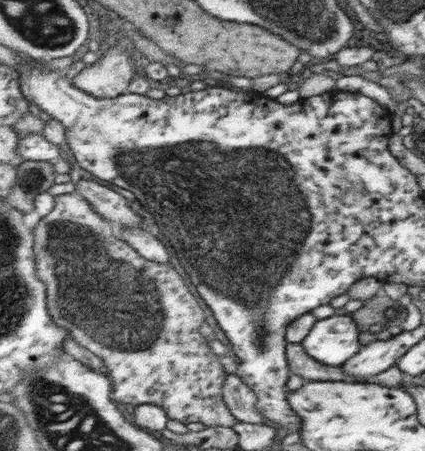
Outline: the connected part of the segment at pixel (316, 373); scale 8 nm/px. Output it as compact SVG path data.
M287 343L287 358L290 360L292 374L302 375L304 379L312 381L348 381L348 383L362 383L364 379L350 379L340 367L326 367L318 363L302 344Z

